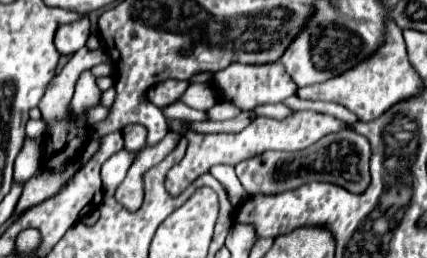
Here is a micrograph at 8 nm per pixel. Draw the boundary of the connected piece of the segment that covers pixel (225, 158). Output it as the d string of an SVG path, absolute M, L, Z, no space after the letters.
M294 111L292 115L288 115L282 121L272 119L272 117L256 117L240 133L214 133L214 135L188 133L186 137L188 137L190 145L188 145L186 157L170 169L170 177L166 177L166 189L168 189L170 195L182 193L182 189L186 189L196 177L206 173L210 169L210 165L216 165L216 163L236 165L238 161L242 161L246 157L252 157L252 155L258 155L258 153L264 153L268 149L300 151L300 149L316 143L324 135L334 133L336 127L338 127L338 119L334 119L330 115L322 115L322 113L316 113L316 111Z

